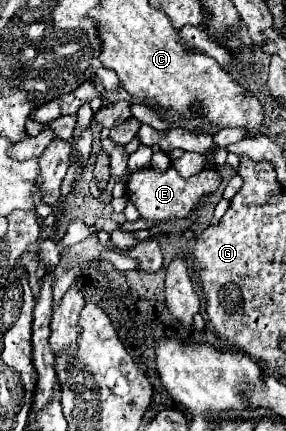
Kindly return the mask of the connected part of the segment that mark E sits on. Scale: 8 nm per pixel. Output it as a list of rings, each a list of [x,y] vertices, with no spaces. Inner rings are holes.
[[[170,165],[164,173],[152,167],[144,167],[140,171],[134,171],[126,179],[126,195],[138,209],[142,219],[154,219],[154,221],[168,221],[168,219],[186,219],[196,205],[206,203],[210,195],[214,195],[220,187],[220,173],[216,169],[206,169],[190,179],[180,177],[180,173]]]

